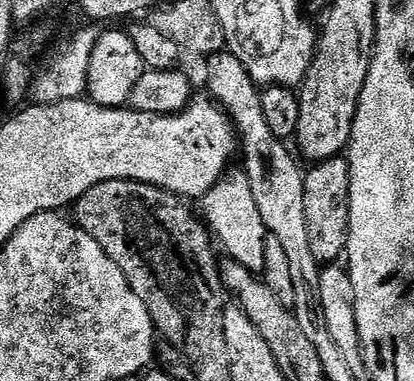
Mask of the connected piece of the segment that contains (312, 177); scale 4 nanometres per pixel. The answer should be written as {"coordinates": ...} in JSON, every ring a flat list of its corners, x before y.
{"coordinates":[[339,156,323,162,315,162,309,169,304,174,304,224,308,228,308,244,312,248,312,256,316,256,316,260,320,264,334,264,345,255,348,244,348,232,350,231,350,164,345,157]]}

